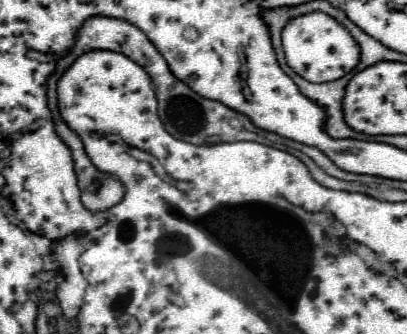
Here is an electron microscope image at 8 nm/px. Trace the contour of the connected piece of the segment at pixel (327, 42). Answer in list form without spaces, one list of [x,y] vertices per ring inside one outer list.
[[[309,13],[287,23],[283,29],[283,49],[287,65],[311,83],[327,83],[347,75],[359,61],[359,47],[355,39],[329,15]]]

